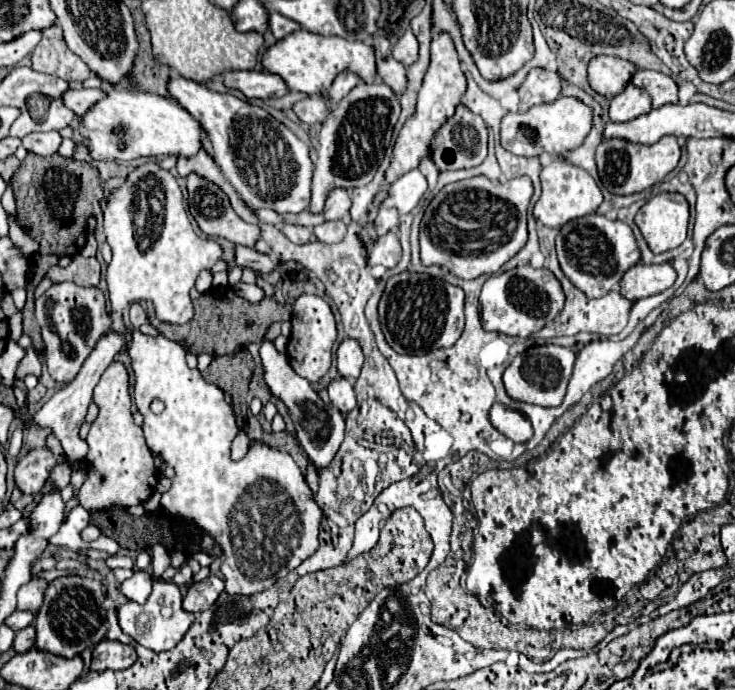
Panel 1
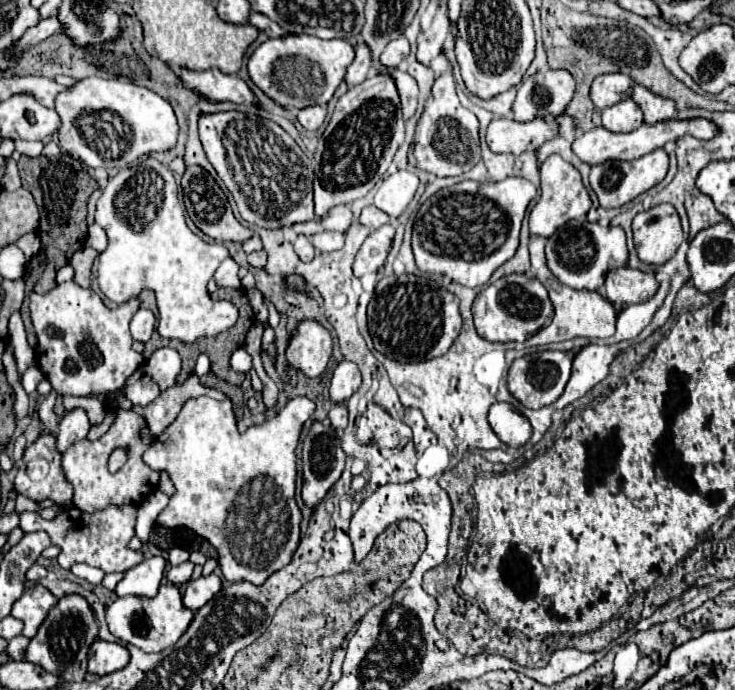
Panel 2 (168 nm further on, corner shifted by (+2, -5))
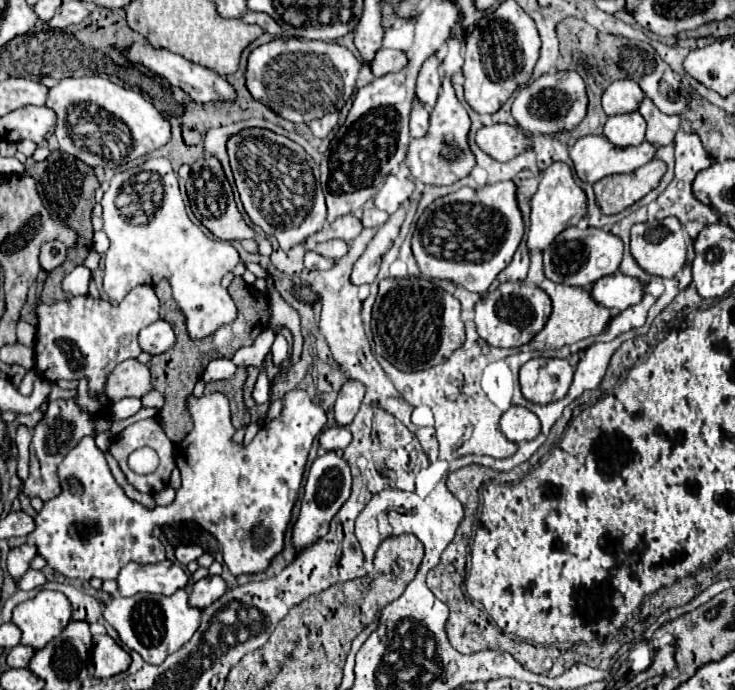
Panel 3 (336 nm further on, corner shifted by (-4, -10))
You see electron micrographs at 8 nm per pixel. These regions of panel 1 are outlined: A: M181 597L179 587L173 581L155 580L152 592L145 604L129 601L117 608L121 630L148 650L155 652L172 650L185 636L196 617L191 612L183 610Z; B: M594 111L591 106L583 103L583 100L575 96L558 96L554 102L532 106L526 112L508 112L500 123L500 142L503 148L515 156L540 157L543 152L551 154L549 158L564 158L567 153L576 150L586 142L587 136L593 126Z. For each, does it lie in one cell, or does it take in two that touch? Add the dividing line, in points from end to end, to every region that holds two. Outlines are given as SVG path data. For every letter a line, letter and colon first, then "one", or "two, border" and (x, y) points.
A: one
B: one

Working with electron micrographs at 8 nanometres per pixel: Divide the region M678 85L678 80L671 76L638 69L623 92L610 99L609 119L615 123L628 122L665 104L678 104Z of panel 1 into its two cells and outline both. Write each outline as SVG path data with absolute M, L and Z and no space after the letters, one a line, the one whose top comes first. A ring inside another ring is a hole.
M638 69L632 76L631 84L643 88L651 96L652 109L665 104L678 104L677 92L679 82L655 70Z
M631 81L609 103L608 116L615 123L628 122L652 110L651 96L643 88L631 84Z

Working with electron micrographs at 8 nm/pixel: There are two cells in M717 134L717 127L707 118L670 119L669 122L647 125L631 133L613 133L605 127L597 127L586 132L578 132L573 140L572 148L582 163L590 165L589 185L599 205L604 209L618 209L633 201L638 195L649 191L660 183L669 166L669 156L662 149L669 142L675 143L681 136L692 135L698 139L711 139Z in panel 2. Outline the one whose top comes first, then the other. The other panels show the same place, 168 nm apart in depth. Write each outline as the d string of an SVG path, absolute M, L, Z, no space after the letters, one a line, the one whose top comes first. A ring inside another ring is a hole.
M692 118L692 119L670 119L669 122L657 123L656 125L647 125L643 122L641 127L631 133L613 133L607 131L605 127L597 127L586 132L578 132L573 140L572 148L581 159L582 163L597 166L607 161L634 161L643 155L661 149L669 142L675 143L681 136L692 135L698 139L711 139L717 134L717 127L713 122L709 122L707 118Z
M661 148L648 155L643 155L639 159L634 159L634 161L607 161L592 167L590 169L589 185L597 195L601 207L607 210L615 210L660 183L667 175L668 166L669 156Z

